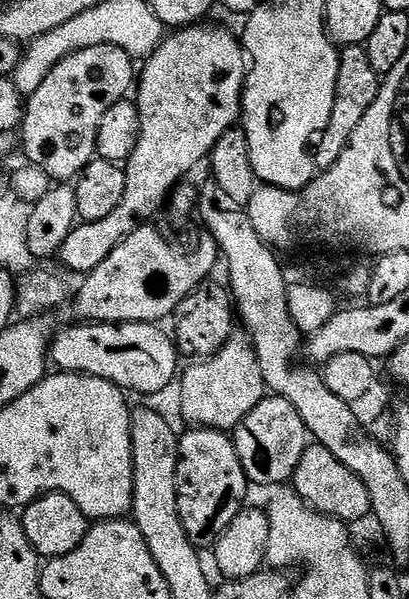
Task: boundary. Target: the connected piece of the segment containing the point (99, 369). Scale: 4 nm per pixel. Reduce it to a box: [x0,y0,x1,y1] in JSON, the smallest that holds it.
[49,322,181,396]

